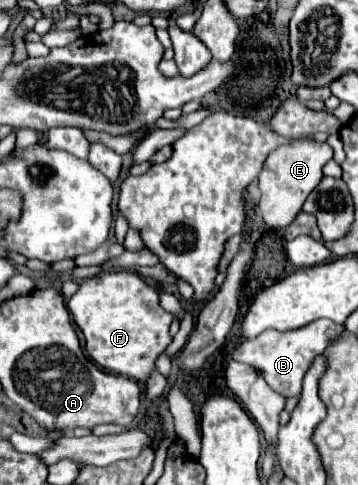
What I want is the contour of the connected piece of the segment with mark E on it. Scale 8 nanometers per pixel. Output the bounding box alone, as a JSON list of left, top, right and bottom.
[258,138,332,230]

